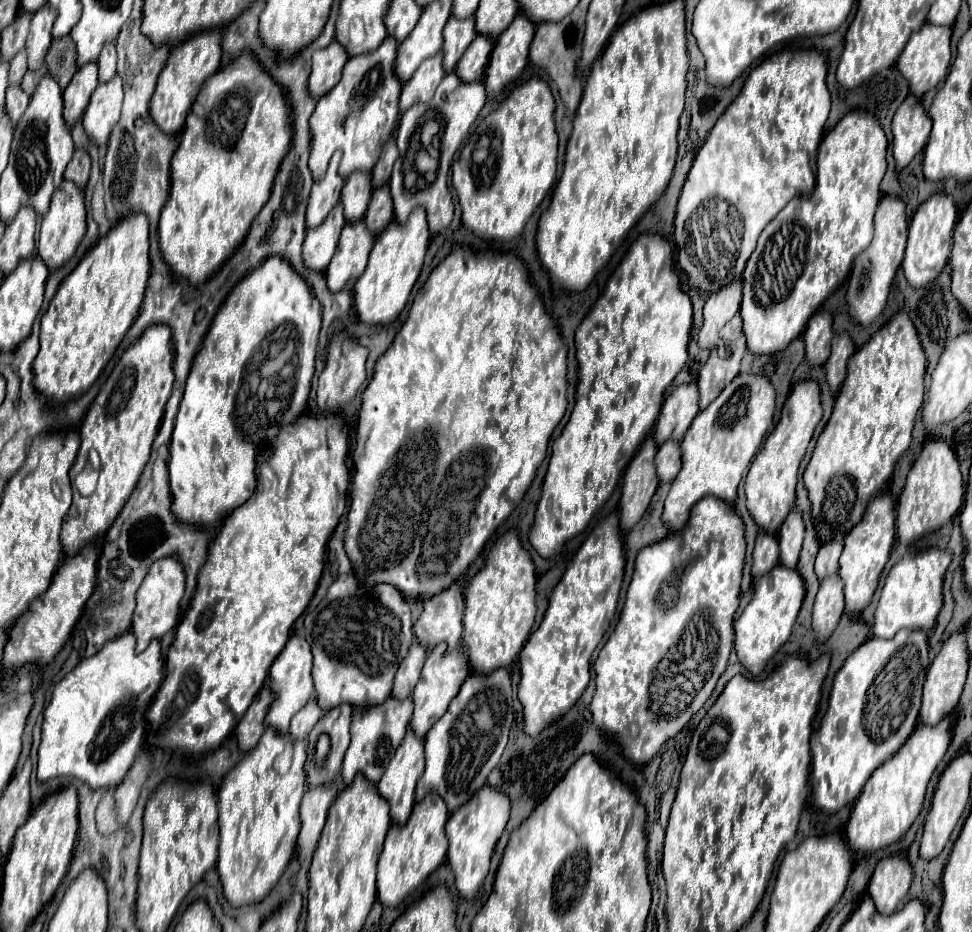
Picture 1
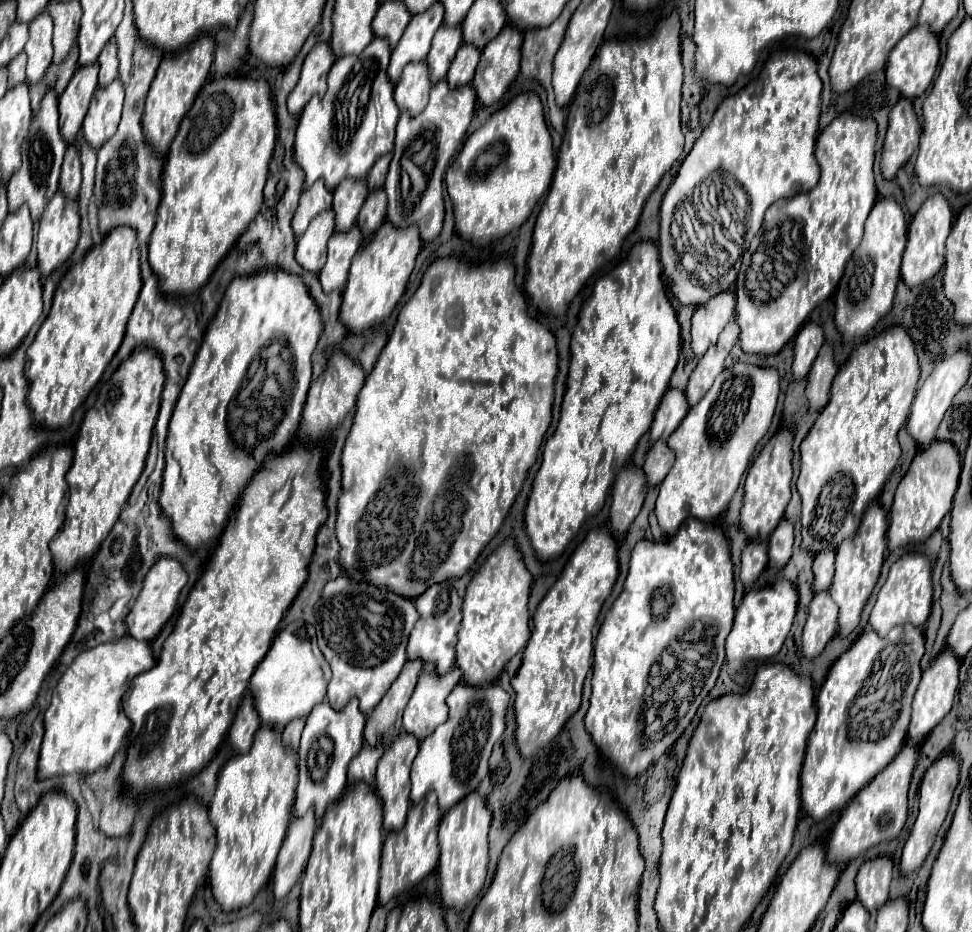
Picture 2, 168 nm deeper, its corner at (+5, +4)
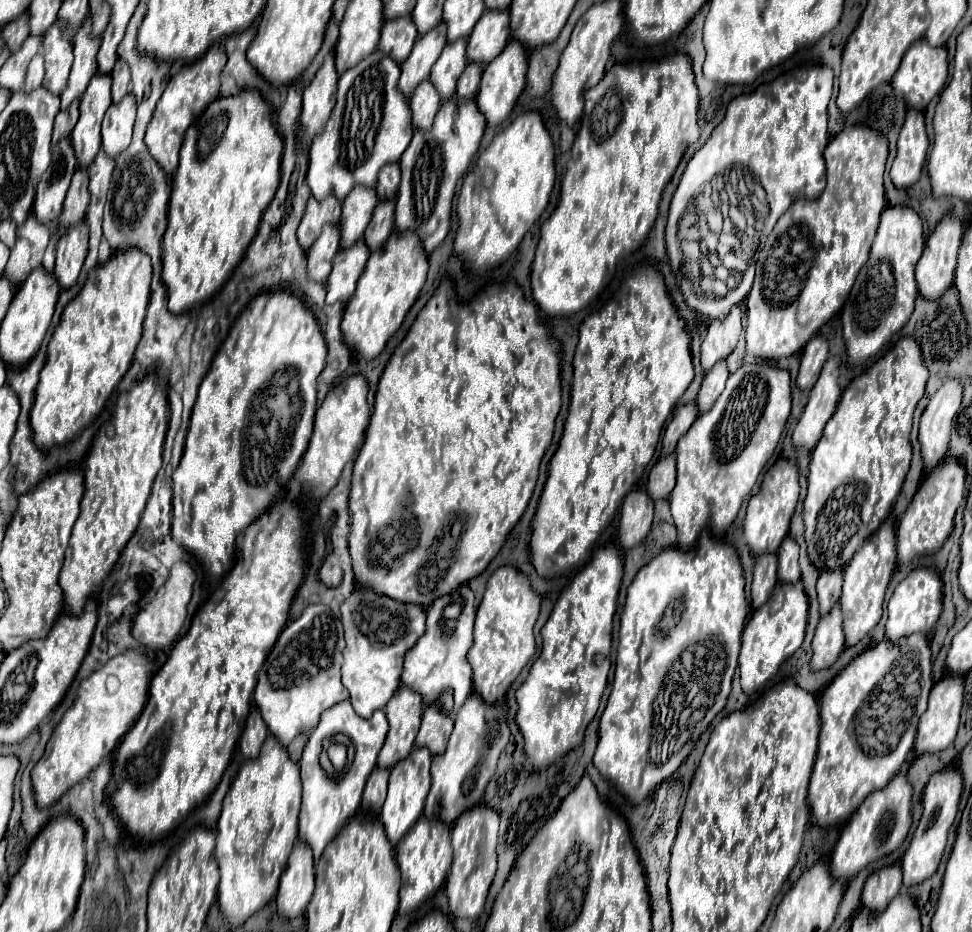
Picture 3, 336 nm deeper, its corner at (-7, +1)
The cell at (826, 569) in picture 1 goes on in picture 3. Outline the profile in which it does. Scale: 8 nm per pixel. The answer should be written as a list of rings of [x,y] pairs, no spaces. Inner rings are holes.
[[[843,566],[839,570],[825,570],[819,576],[817,582],[817,594],[819,594],[819,610],[821,614],[827,614],[835,602],[841,598],[841,586],[843,586]]]

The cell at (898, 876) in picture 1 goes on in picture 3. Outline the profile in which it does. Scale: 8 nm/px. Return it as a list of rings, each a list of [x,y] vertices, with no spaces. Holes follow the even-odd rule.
[[[887,866],[873,874],[869,874],[861,904],[873,912],[883,912],[887,904],[899,894],[901,888],[901,868],[899,866]]]

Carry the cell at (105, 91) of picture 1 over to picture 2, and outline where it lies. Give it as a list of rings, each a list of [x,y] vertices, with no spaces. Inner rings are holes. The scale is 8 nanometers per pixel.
[[[115,79],[109,87],[99,87],[95,91],[87,117],[83,121],[83,137],[93,149],[103,147],[103,143],[107,143],[111,135],[115,135],[121,119],[123,97],[125,89],[119,79]]]

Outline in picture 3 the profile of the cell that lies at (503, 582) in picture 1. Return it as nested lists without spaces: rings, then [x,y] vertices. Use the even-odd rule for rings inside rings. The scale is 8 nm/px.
[[[499,568],[487,580],[483,600],[477,608],[477,620],[473,628],[473,646],[469,650],[469,664],[473,668],[473,688],[487,702],[497,704],[505,700],[505,694],[523,666],[535,656],[533,626],[539,616],[541,598],[533,592],[529,578],[513,568]]]

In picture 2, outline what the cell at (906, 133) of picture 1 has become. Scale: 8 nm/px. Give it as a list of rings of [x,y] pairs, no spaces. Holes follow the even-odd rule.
[[[899,99],[899,103],[889,113],[889,127],[883,141],[881,171],[885,179],[895,179],[897,171],[917,151],[919,135],[921,135],[921,121],[913,111],[911,101]]]

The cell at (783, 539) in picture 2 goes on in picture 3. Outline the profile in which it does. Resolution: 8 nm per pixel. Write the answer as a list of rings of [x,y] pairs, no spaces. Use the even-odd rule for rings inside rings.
[[[787,536],[779,550],[777,550],[777,556],[779,556],[779,570],[777,570],[777,576],[781,582],[791,582],[795,584],[799,578],[801,578],[801,568],[799,568],[799,544],[795,542],[795,538]]]

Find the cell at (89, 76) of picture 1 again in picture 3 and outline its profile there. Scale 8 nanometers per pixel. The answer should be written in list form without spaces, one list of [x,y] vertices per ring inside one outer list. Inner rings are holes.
[[[97,74],[91,78],[79,106],[79,120],[71,132],[77,164],[89,168],[101,146],[101,120],[111,106],[111,76]]]

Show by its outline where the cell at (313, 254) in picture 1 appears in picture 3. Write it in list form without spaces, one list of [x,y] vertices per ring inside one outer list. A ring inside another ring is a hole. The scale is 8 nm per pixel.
[[[327,224],[321,232],[321,236],[315,240],[315,244],[307,250],[309,258],[309,278],[315,282],[327,282],[333,266],[333,258],[339,250],[339,226]]]

